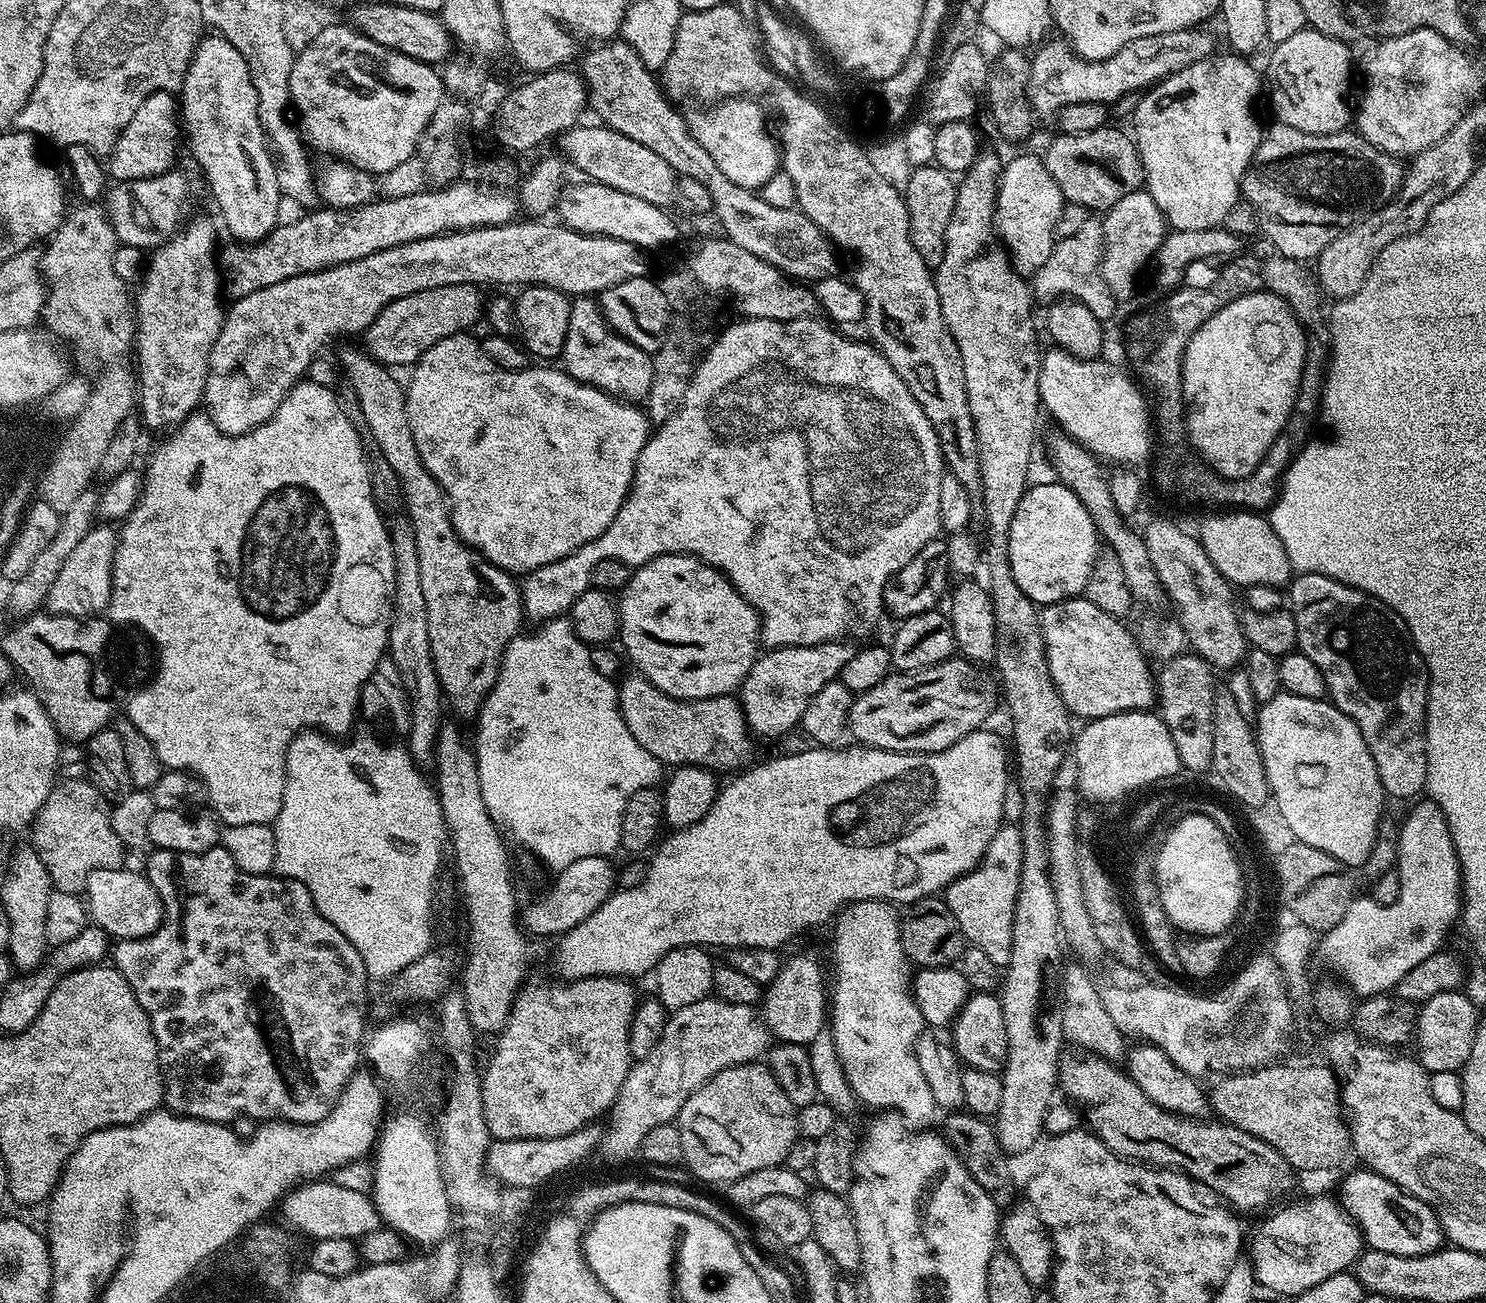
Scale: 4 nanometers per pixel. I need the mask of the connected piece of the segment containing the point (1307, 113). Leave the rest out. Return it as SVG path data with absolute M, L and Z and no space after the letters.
M1305 26L1286 41L1275 45L1272 65L1266 72L1266 88L1272 91L1275 119L1306 134L1334 134L1350 124L1348 83L1352 80L1352 52L1347 43Z

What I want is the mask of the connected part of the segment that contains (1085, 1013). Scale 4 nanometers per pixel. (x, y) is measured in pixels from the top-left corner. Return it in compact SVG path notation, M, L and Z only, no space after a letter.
M1065 963L1062 968L1062 1026L1064 1038L1069 1045L1077 1044L1080 1050L1104 1060L1120 1062L1126 1056L1126 1038L1114 1026L1110 1014L1106 1014L1106 1006L1102 1006L1101 989L1096 988L1096 980L1087 972L1085 965Z

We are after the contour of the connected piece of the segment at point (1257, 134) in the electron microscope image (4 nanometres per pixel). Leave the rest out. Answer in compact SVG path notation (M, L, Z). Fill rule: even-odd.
M1213 54L1207 56L1205 60L1194 62L1186 66L1181 72L1175 72L1174 75L1166 77L1152 85L1141 95L1138 102L1138 108L1134 110L1130 117L1131 135L1136 142L1136 149L1140 155L1140 161L1144 167L1143 183L1146 185L1146 191L1152 195L1154 202L1158 202L1158 210L1162 210L1165 221L1175 230L1206 230L1223 225L1224 219L1230 214L1230 210L1236 205L1236 201L1241 199L1240 183L1244 177L1244 172L1252 160L1252 155L1258 150L1262 139L1262 127L1258 121L1252 117L1252 103L1256 100L1256 91L1262 88L1262 76L1256 73L1256 68L1251 64L1251 59L1245 58L1240 54L1227 54L1220 56Z

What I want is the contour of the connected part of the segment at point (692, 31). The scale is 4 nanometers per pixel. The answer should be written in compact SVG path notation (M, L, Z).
M721 2L710 10L681 15L672 53L662 69L662 84L676 102L688 95L708 100L704 102L719 102L734 96L752 98L755 92L771 93L778 76L765 60L753 25L744 21L734 5Z

